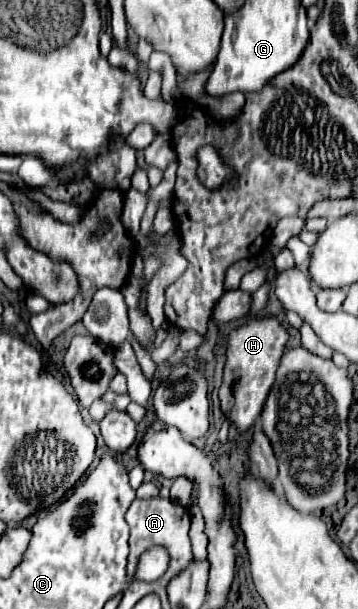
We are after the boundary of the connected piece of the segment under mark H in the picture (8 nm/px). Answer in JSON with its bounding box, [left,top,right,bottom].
[219,318,289,430]

